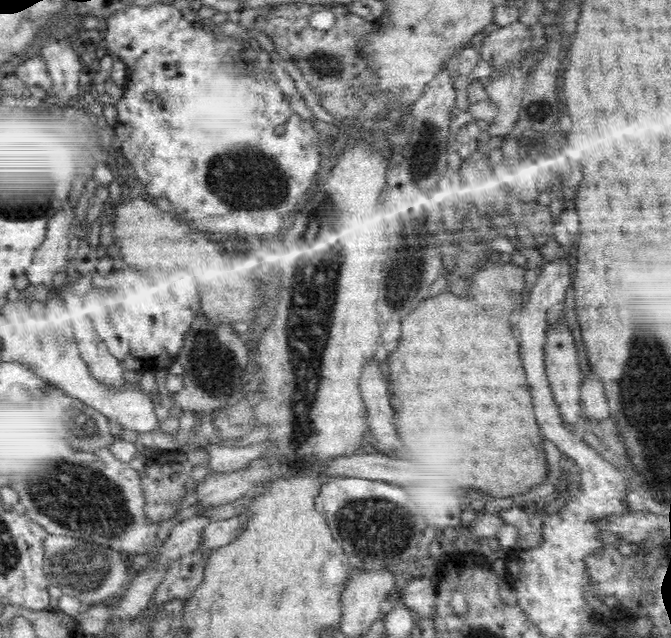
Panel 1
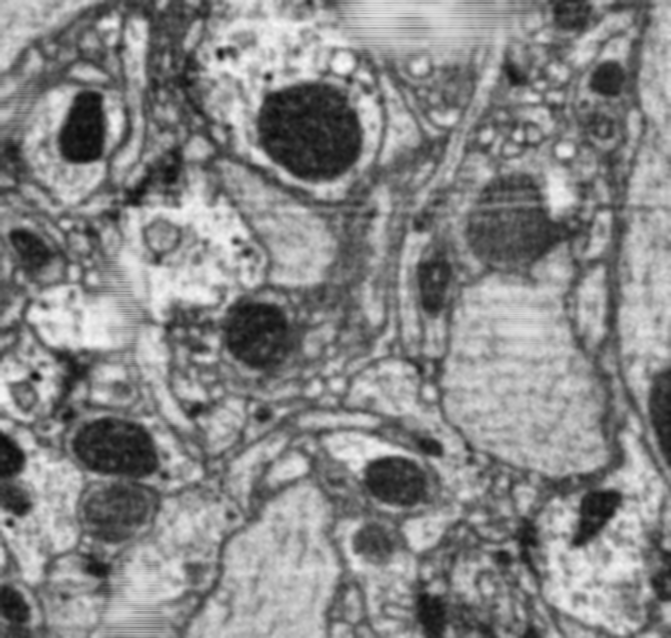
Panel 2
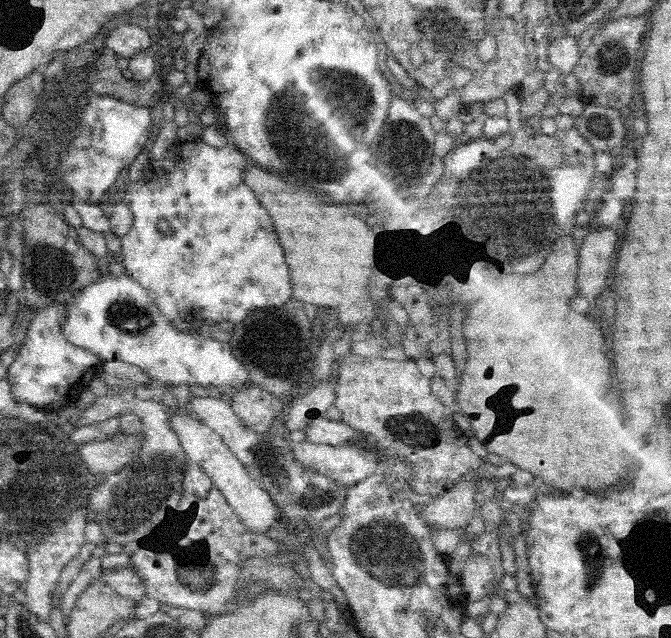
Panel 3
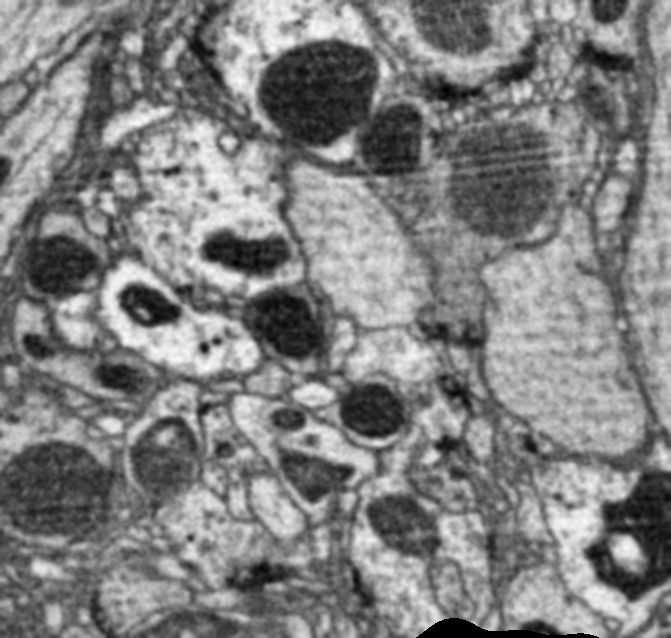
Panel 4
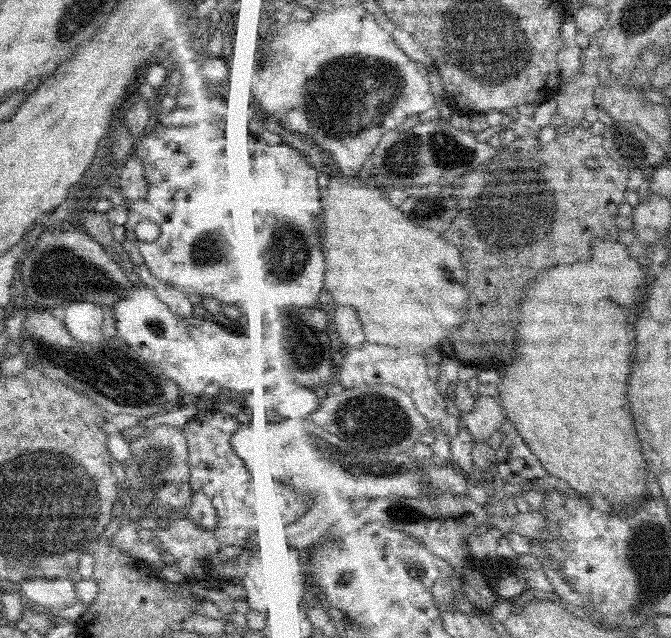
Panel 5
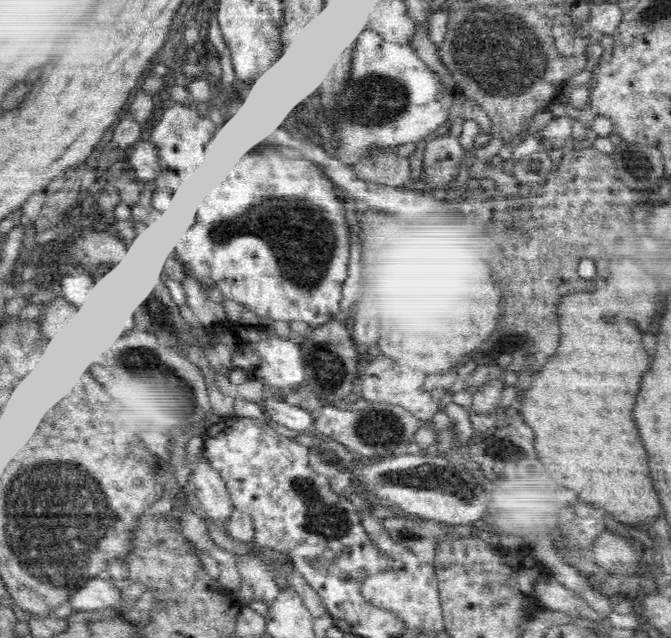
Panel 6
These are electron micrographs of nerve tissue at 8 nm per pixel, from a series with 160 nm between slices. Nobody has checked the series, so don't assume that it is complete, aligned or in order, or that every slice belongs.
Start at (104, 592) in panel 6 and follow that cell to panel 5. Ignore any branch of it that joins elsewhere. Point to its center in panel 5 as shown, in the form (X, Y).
(61, 593)

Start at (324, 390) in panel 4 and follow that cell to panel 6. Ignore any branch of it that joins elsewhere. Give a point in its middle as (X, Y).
(279, 410)

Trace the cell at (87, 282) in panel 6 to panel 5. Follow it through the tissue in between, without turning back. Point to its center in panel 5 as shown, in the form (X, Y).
(83, 321)

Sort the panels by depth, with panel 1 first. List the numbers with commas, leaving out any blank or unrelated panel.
1, 2, 3, 4, 5, 6

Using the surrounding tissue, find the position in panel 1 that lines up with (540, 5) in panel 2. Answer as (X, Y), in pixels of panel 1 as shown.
(474, 35)

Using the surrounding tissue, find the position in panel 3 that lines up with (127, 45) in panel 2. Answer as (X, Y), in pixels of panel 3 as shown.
(131, 49)

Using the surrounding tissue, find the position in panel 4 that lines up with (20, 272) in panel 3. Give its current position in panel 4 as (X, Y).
(16, 265)

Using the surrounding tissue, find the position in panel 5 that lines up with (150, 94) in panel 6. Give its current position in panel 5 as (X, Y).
(154, 107)

